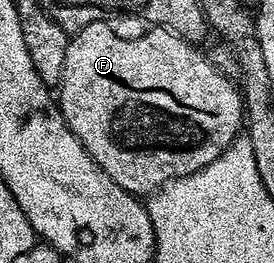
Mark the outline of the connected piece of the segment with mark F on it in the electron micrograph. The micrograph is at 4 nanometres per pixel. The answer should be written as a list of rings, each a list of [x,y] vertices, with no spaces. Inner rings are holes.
[[[106,22],[90,24],[71,39],[66,74],[60,86],[60,91],[62,91],[62,100],[60,99],[62,117],[65,118],[66,125],[76,134],[78,141],[86,147],[86,152],[98,163],[98,167],[109,174],[120,187],[126,192],[135,194],[147,192],[147,194],[150,194],[171,181],[181,179],[182,176],[191,176],[193,172],[199,170],[201,164],[211,164],[212,161],[220,158],[226,148],[234,140],[237,140],[243,131],[244,100],[242,104],[242,96],[234,89],[233,82],[216,65],[209,64],[194,49],[197,47],[191,41],[183,40],[181,36],[169,30],[150,30],[154,32],[140,37],[139,40],[125,40],[124,37],[117,36],[108,25],[109,23]]]

